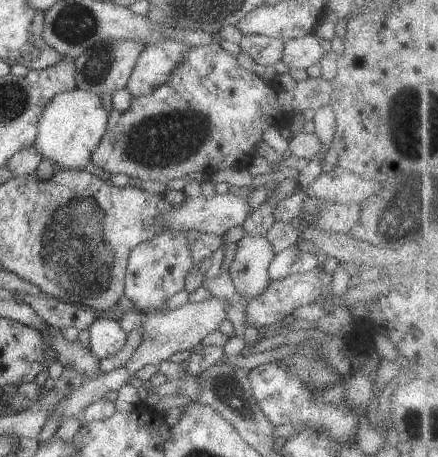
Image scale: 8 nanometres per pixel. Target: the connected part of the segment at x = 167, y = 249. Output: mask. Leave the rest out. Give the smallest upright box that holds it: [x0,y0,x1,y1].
[125,231,191,313]

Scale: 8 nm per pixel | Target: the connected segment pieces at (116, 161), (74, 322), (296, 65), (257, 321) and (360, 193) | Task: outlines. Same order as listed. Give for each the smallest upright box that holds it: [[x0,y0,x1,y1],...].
[[91,41,332,183],[14,293,95,331],[281,33,325,69],[245,266,332,329],[305,167,380,204]]

